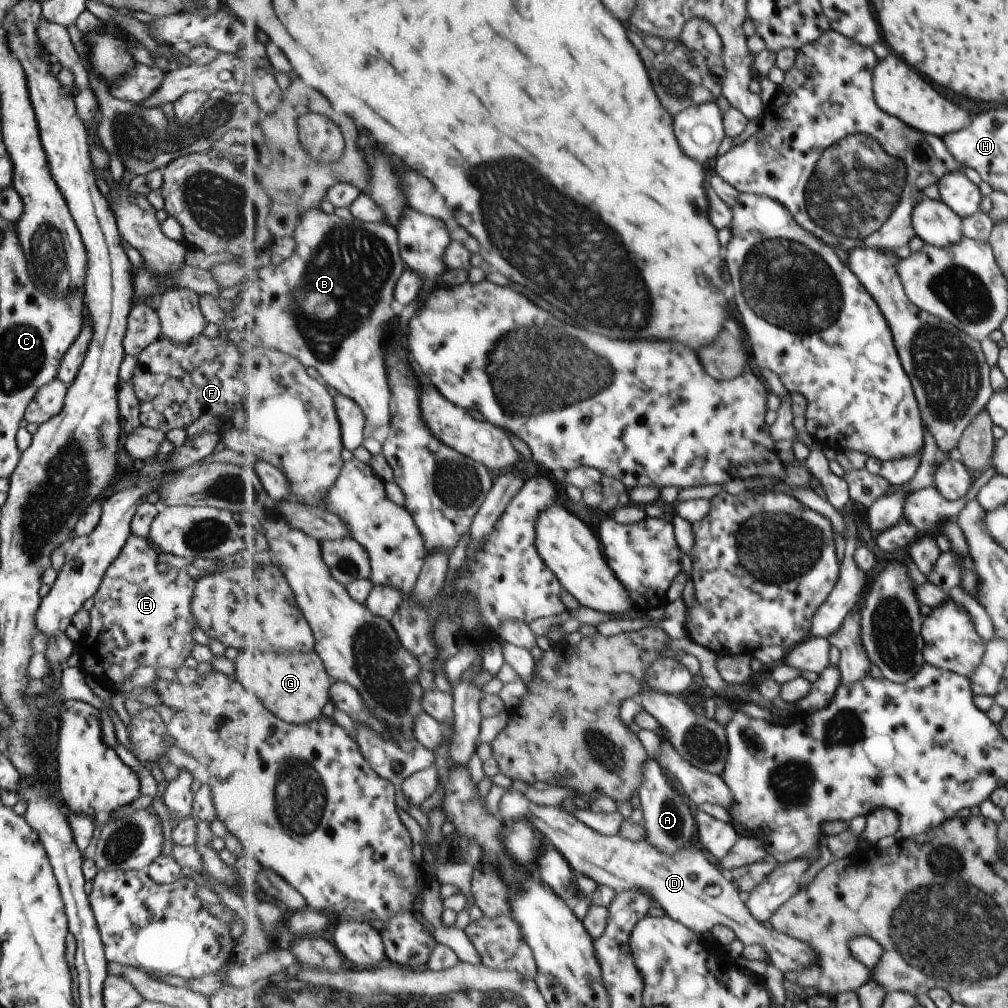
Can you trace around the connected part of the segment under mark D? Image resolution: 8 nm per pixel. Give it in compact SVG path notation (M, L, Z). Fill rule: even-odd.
M513 788L501 797L499 801L499 817L502 820L514 821L517 819L527 819L532 822L537 830L540 830L548 838L550 845L553 845L570 863L572 869L583 876L589 877L598 884L604 884L612 888L616 893L629 889L646 890L653 898L656 904L661 905L669 917L688 926L695 933L704 935L711 932L717 925L732 928L737 935L737 939L743 942L744 946L758 944L765 947L773 964L781 973L786 976L787 973L802 971L814 964L823 964L821 954L812 944L800 941L785 933L780 933L774 928L765 928L762 922L759 922L752 911L749 910L746 897L734 881L727 880L723 876L723 871L717 866L713 866L705 854L701 852L697 841L686 845L686 847L673 856L669 856L653 846L647 840L632 842L620 835L604 835L597 832L593 827L587 826L579 817L565 812L561 806L537 805L525 798L522 792ZM709 886L719 886L721 893L718 896L711 896L707 892Z

